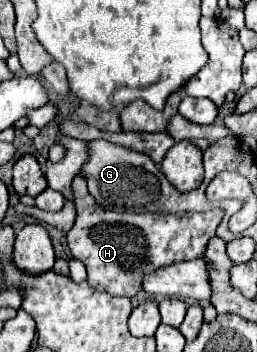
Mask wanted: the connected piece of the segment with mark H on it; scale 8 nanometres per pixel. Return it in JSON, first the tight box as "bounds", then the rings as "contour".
{"bounds":[67,176,223,298],"contour":[[[81,176],[73,178],[73,204],[77,218],[67,232],[67,244],[75,258],[87,266],[87,282],[97,292],[111,296],[133,298],[143,290],[143,276],[153,274],[163,266],[193,260],[205,254],[207,242],[223,218],[223,210],[209,212],[177,212],[177,214],[117,214],[105,210],[87,192],[87,182]]]}

